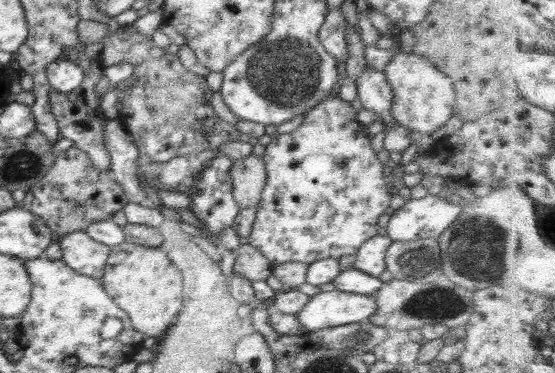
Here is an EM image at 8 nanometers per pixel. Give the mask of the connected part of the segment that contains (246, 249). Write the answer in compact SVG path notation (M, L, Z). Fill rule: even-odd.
M241 245L237 250L233 264L234 274L240 274L251 282L267 280L272 274L272 265L267 257L251 245Z

